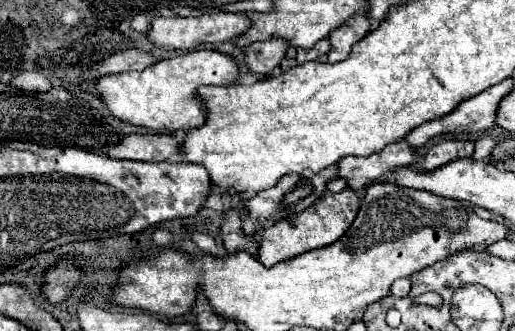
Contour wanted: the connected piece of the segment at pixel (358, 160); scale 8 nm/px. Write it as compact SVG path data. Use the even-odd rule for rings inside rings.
M405 141L389 143L383 151L369 157L345 157L337 163L337 177L345 179L347 185L355 191L367 187L379 177L395 171L397 167L409 167L417 163L417 153L407 147Z

